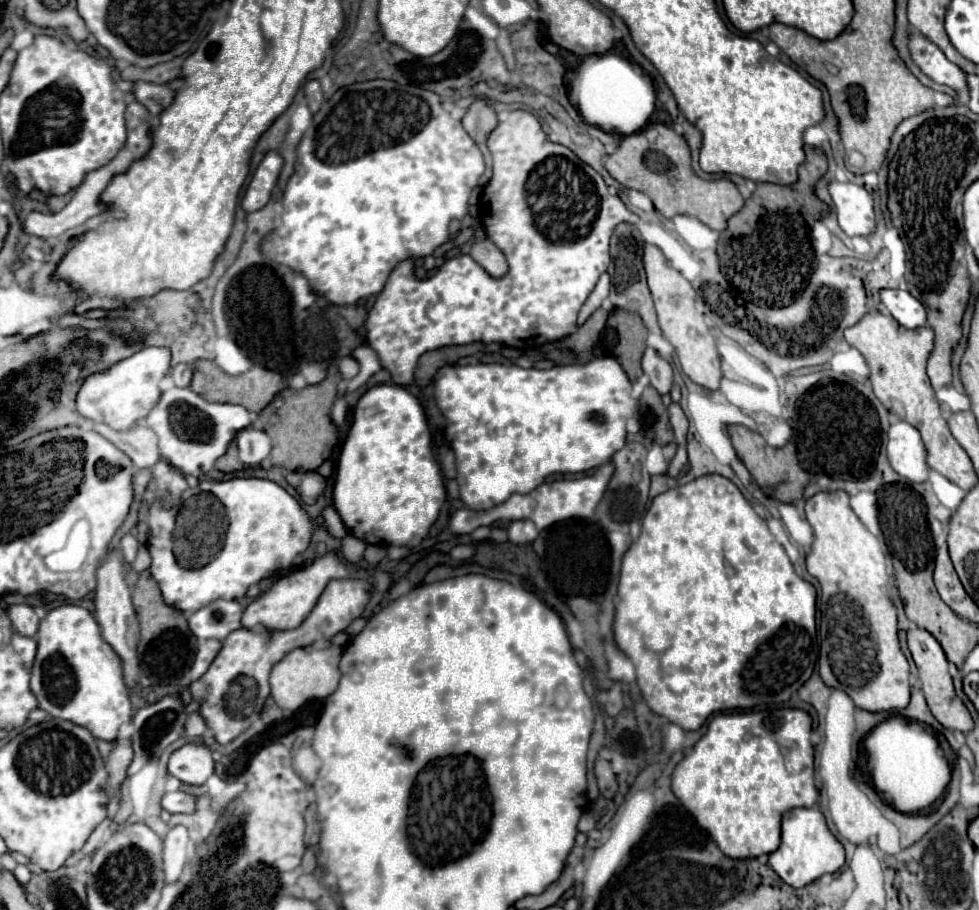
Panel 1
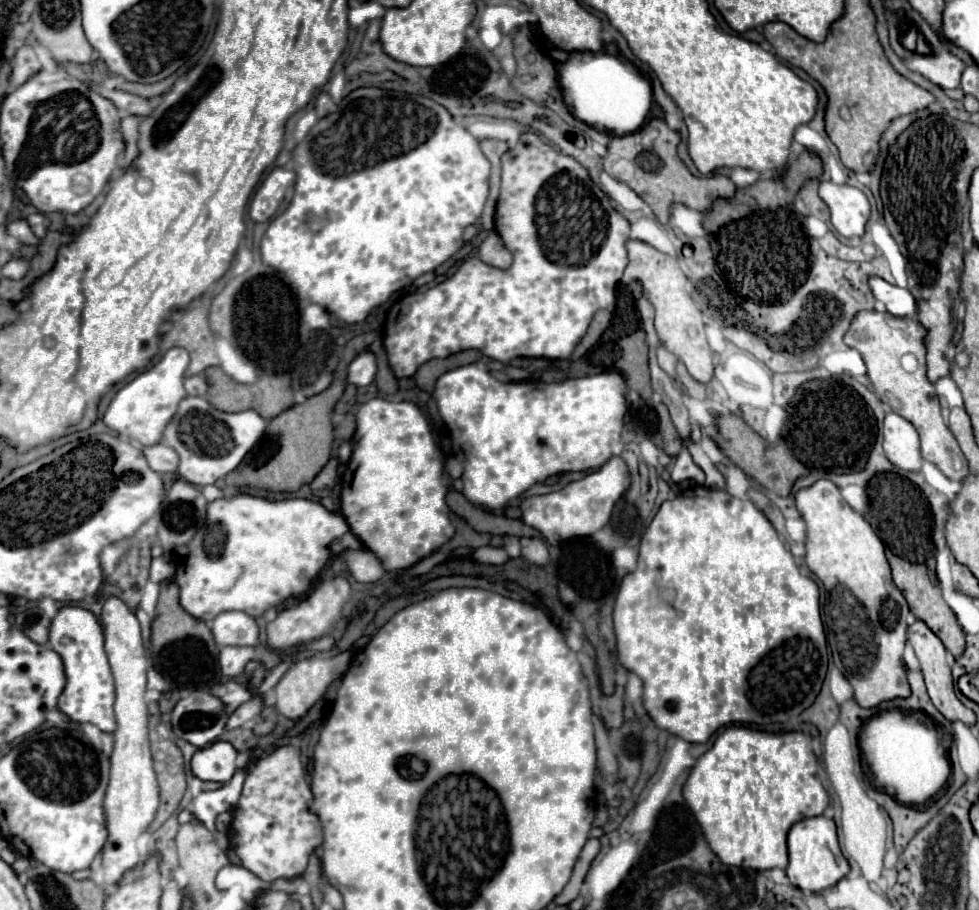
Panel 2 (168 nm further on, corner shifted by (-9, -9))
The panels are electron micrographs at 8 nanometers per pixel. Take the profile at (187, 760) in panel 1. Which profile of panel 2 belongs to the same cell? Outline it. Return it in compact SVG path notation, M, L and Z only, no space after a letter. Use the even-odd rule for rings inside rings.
M212 742L208 748L202 748L194 754L192 772L202 780L224 784L238 770L236 756L238 750L230 742Z

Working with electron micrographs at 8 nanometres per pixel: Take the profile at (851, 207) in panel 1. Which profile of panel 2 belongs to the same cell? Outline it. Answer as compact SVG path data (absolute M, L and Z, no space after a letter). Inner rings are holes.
M822 180L818 194L830 208L832 224L838 234L846 238L864 234L864 226L870 218L870 202L858 188Z

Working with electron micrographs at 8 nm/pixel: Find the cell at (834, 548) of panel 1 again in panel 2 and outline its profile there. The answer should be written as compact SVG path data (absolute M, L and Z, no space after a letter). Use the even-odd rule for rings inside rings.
M822 478L812 486L794 492L794 502L802 514L802 520L806 522L806 566L820 578L828 592L828 602L824 604L826 638L834 654L834 664L842 670L842 674L846 674L854 688L854 700L864 708L874 708L884 700L910 696L906 668L902 662L906 644L906 618L910 610L902 592L892 582L880 538L874 534L872 526L846 504L832 480Z

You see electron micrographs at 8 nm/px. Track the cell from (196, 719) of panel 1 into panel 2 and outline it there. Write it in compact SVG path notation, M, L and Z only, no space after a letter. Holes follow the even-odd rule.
M254 696L250 702L242 704L236 708L234 718L230 718L230 726L228 728L238 728L244 722L248 722L250 718L254 718L256 714L260 714L260 710L264 708L264 696Z

